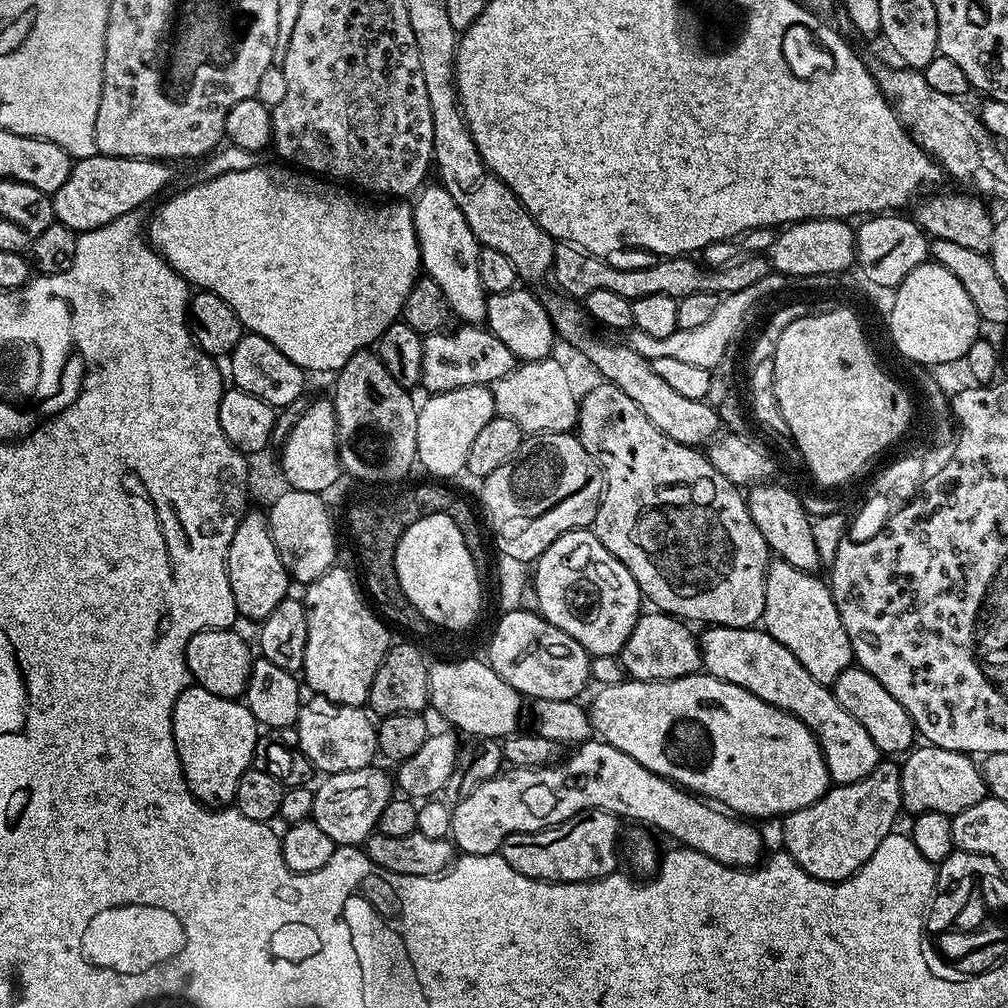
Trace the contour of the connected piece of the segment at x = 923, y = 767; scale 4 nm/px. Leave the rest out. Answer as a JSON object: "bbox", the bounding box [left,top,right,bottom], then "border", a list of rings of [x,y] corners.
{"bbox":[900,746,989,817],"border":[[[916,746],[903,757],[900,764],[902,774],[902,808],[905,813],[937,812],[953,817],[970,806],[978,806],[989,795],[984,784],[984,774],[967,752],[942,750],[931,746]]]}

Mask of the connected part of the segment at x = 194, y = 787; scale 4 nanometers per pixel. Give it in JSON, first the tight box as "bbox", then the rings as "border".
{"bbox":[172,686,258,808],"border":[[[199,686],[183,688],[176,696],[174,710],[172,711],[172,733],[180,759],[180,769],[188,783],[188,791],[200,801],[201,804],[210,808],[222,808],[231,805],[236,799],[238,790],[238,778],[246,769],[253,767],[252,755],[257,755],[256,731],[258,725],[254,714],[250,714],[248,705],[239,699],[231,700],[222,698],[218,694],[210,694],[210,690]]]}

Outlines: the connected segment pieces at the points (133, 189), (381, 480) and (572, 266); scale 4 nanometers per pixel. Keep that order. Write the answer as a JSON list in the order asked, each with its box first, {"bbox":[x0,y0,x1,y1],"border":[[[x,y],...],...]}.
[{"bbox":[51,154,172,234],"border":[[[99,154],[75,161],[70,170],[70,178],[66,178],[66,182],[62,182],[62,186],[58,186],[58,190],[51,193],[55,223],[64,224],[71,232],[79,234],[106,226],[114,222],[114,218],[122,218],[127,212],[143,209],[142,206],[147,200],[154,199],[171,182],[172,168],[171,163],[163,160],[139,160]]]},{"bbox":[331,350,418,484],"border":[[[372,350],[355,352],[335,373],[336,396],[331,397],[338,418],[338,454],[340,466],[356,480],[364,484],[396,484],[417,463],[416,443],[418,442],[418,404],[412,401],[413,393],[403,388],[390,376],[386,366]]]},{"bbox":[551,241,770,300],"border":[[[559,241],[554,250],[551,279],[556,280],[555,287],[565,296],[583,298],[594,290],[610,290],[613,294],[622,294],[627,300],[637,300],[646,294],[666,294],[681,297],[695,292],[715,292],[727,294],[746,290],[754,286],[764,276],[769,275],[770,264],[763,255],[745,256],[722,268],[709,268],[695,264],[695,259],[688,256],[670,256],[657,259],[656,264],[648,264],[645,268],[615,268],[603,256],[596,256],[582,246]]]}]

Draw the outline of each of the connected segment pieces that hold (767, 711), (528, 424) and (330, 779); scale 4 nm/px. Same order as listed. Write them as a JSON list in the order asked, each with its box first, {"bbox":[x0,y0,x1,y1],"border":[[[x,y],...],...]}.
[{"bbox":[590,674,830,818],"border":[[[697,674],[695,676],[674,678],[673,680],[634,680],[625,678],[618,686],[606,685],[601,687],[599,691],[600,693],[593,698],[592,704],[590,703],[592,731],[599,739],[603,740],[605,744],[622,750],[622,754],[630,754],[630,758],[642,762],[642,766],[646,766],[646,770],[666,777],[672,783],[679,784],[681,788],[687,788],[689,792],[709,802],[715,802],[721,809],[741,818],[756,818],[752,816],[777,816],[777,818],[783,818],[790,812],[797,812],[814,802],[818,802],[830,787],[824,756],[820,752],[820,744],[812,737],[811,730],[798,718],[791,716],[789,712],[783,712],[780,708],[775,708],[766,702],[762,702],[762,698],[750,694],[750,690],[746,690],[742,686],[734,686],[730,682],[720,680],[717,676]]]},{"bbox":[490,360,580,434],"border":[[[526,360],[517,363],[510,374],[498,378],[490,385],[496,415],[510,418],[526,434],[538,432],[572,432],[580,418],[578,392],[572,389],[572,380],[568,372],[556,361]]]},{"bbox":[311,766,394,846],"border":[[[377,766],[346,770],[325,775],[320,788],[315,789],[316,797],[312,807],[311,820],[330,834],[337,846],[360,846],[377,831],[376,823],[382,818],[382,810],[394,798],[394,780]]]}]

